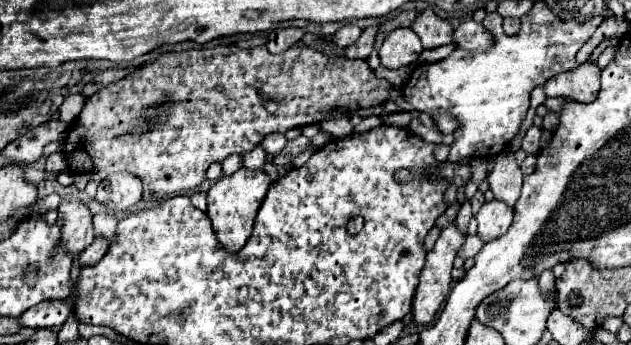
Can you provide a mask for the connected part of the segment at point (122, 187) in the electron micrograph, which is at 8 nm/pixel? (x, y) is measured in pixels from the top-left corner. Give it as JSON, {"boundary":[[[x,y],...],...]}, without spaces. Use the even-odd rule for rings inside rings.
{"boundary":[[[128,172],[112,174],[100,182],[96,190],[96,200],[110,210],[128,212],[134,204],[142,200],[142,180]]]}

